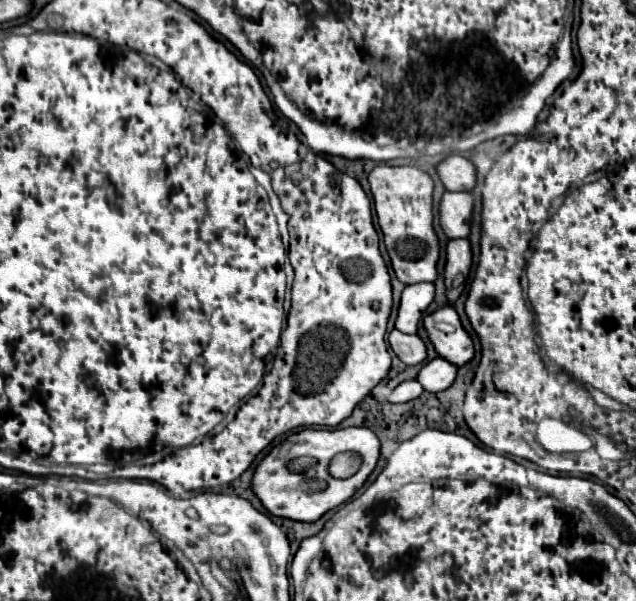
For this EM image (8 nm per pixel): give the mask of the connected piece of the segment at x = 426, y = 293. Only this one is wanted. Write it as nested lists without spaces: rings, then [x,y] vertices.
[[[434,283],[408,285],[402,291],[398,319],[396,319],[396,329],[400,329],[402,333],[416,333],[424,311],[434,301],[434,293],[436,293]]]

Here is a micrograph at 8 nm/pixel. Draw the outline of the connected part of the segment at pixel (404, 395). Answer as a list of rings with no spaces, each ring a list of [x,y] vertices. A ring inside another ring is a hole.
[[[410,379],[410,381],[402,381],[388,397],[390,403],[406,403],[406,401],[412,401],[416,397],[420,397],[420,393],[424,391],[424,387],[416,381],[416,379]]]

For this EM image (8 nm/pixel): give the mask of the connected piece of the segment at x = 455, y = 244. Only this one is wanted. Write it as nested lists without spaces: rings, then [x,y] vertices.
[[[450,239],[446,247],[446,289],[448,299],[454,303],[466,287],[466,279],[472,269],[472,247],[468,239]]]

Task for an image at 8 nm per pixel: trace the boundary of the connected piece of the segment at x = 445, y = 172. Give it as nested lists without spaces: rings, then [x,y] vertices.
[[[450,155],[438,165],[438,175],[448,191],[474,191],[476,167],[470,159]]]

